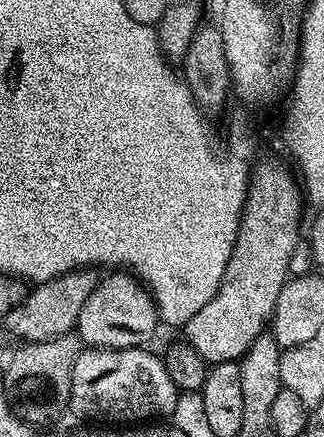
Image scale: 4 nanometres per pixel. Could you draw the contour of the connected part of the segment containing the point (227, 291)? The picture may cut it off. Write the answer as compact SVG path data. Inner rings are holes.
M272 161L253 168L236 246L230 255L230 263L226 263L222 283L218 283L214 299L210 299L210 303L206 303L206 307L182 327L183 340L192 345L206 363L239 362L254 339L269 328L278 295L290 277L290 259L302 241L300 216L306 210L301 182L289 169Z

